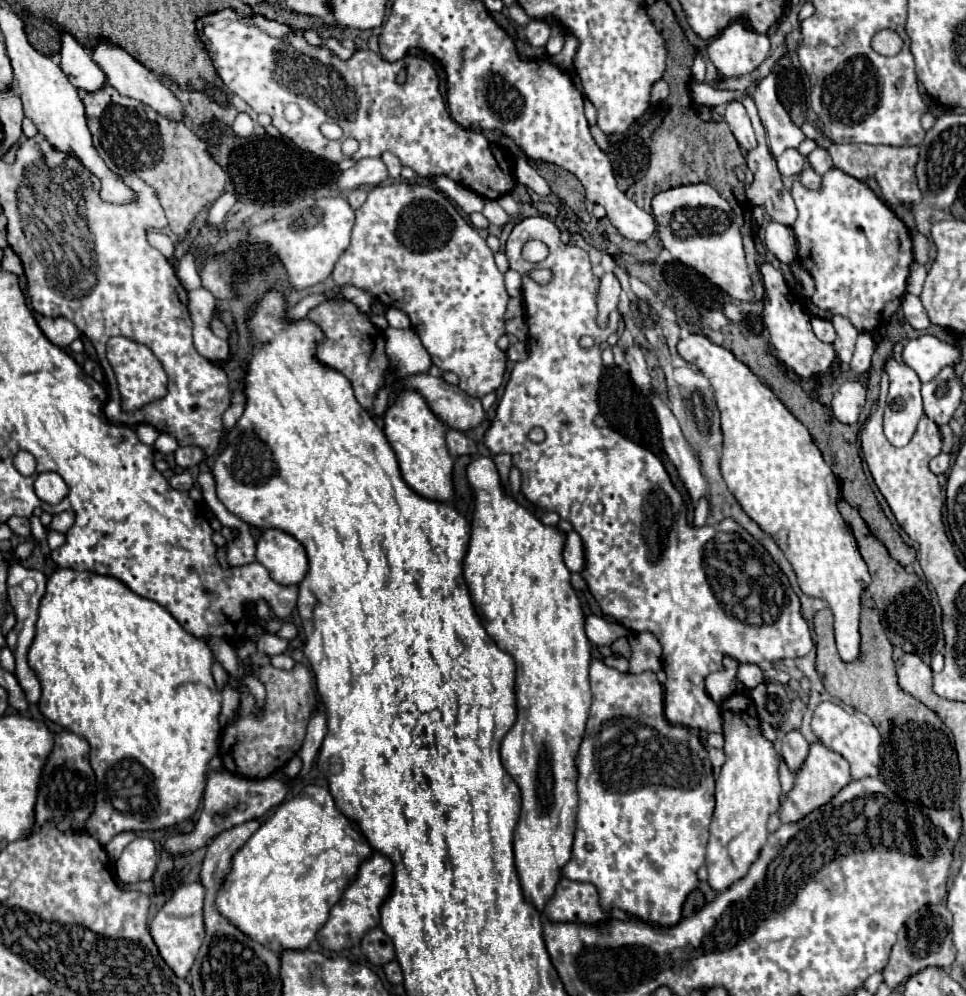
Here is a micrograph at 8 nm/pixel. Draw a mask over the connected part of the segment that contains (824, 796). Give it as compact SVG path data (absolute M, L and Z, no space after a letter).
M811 743L809 745L809 755L803 761L803 767L795 773L793 789L787 795L781 797L781 805L777 809L777 815L779 815L781 823L799 821L805 815L809 815L813 809L829 803L831 797L837 795L849 781L851 781L851 775L849 775L847 761L839 753L833 753L827 747L823 747L821 743Z

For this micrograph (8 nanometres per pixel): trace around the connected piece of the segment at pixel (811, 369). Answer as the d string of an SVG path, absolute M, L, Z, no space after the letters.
M763 263L759 267L761 277L763 277L763 285L765 285L765 311L763 311L763 319L765 325L771 333L771 345L777 349L777 359L783 361L787 367L791 367L801 379L811 379L811 377L821 377L825 375L833 363L841 361L841 363L849 363L851 359L841 359L841 357L851 357L855 351L855 339L857 333L855 329L849 325L849 321L845 317L835 317L835 329L837 329L837 339L833 343L815 343L815 359L811 359L811 317L809 315L801 315L795 319L795 309L801 309L801 305L795 301L795 297L791 295L783 275L779 269L775 269L771 263Z

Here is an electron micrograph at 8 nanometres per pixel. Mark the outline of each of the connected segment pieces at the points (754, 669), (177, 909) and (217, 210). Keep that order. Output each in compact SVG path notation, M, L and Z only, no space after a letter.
M741 665L737 677L745 683L745 687L755 687L763 681L763 671L759 665Z
M183 883L161 907L161 911L155 915L155 919L149 925L151 937L159 949L159 955L171 971L177 977L187 977L199 949L205 937L205 927L203 927L203 899L205 899L205 889L201 883Z
M223 193L223 195L213 203L213 207L209 209L211 215L209 215L207 223L209 223L209 225L221 225L221 221L225 219L225 215L227 215L227 211L233 207L233 203L235 203L235 195L233 195L233 193Z

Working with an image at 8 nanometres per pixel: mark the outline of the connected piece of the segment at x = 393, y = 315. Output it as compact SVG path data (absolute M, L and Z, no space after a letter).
M387 309L385 319L387 319L389 327L395 327L395 329L409 329L411 327L407 313L403 313L399 309Z

